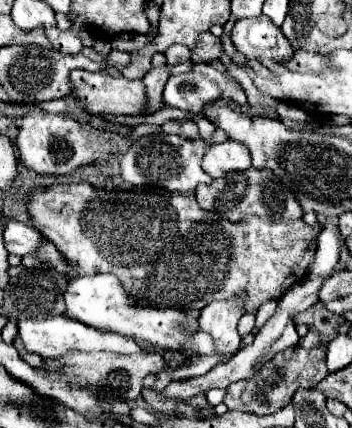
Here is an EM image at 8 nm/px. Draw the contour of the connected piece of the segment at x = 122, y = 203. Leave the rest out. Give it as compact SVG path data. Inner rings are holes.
M79 183L79 185L55 185L49 189L37 189L31 195L31 201L27 203L29 215L33 219L33 225L43 233L43 237L47 241L51 241L59 253L65 257L65 261L75 269L73 275L69 275L69 279L77 279L83 275L99 275L99 273L113 273L119 277L119 281L125 285L125 291L129 293L129 297L137 297L137 305L153 305L157 309L163 307L175 307L175 309L203 309L207 303L211 303L213 299L227 299L231 295L243 295L245 297L245 313L255 313L259 309L261 303L265 301L279 301L293 285L295 281L303 281L315 261L315 249L317 249L317 235L321 231L319 227L309 227L307 223L299 221L269 221L257 215L249 215L243 217L237 223L229 223L225 219L213 217L211 211L205 211L197 205L193 195L159 195L159 193L141 193L141 191L101 191L101 189L93 189L87 183Z

